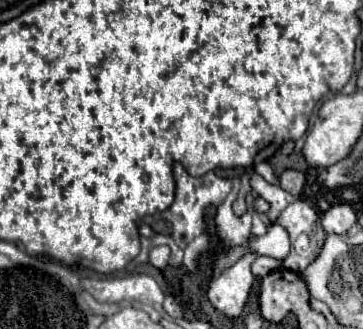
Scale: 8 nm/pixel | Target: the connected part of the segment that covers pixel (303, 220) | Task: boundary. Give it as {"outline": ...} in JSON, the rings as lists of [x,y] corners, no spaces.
{"outline":[[[296,199],[276,221],[286,227],[292,243],[290,255],[282,261],[282,265],[294,273],[302,273],[318,257],[326,239],[320,215],[308,203]]]}

